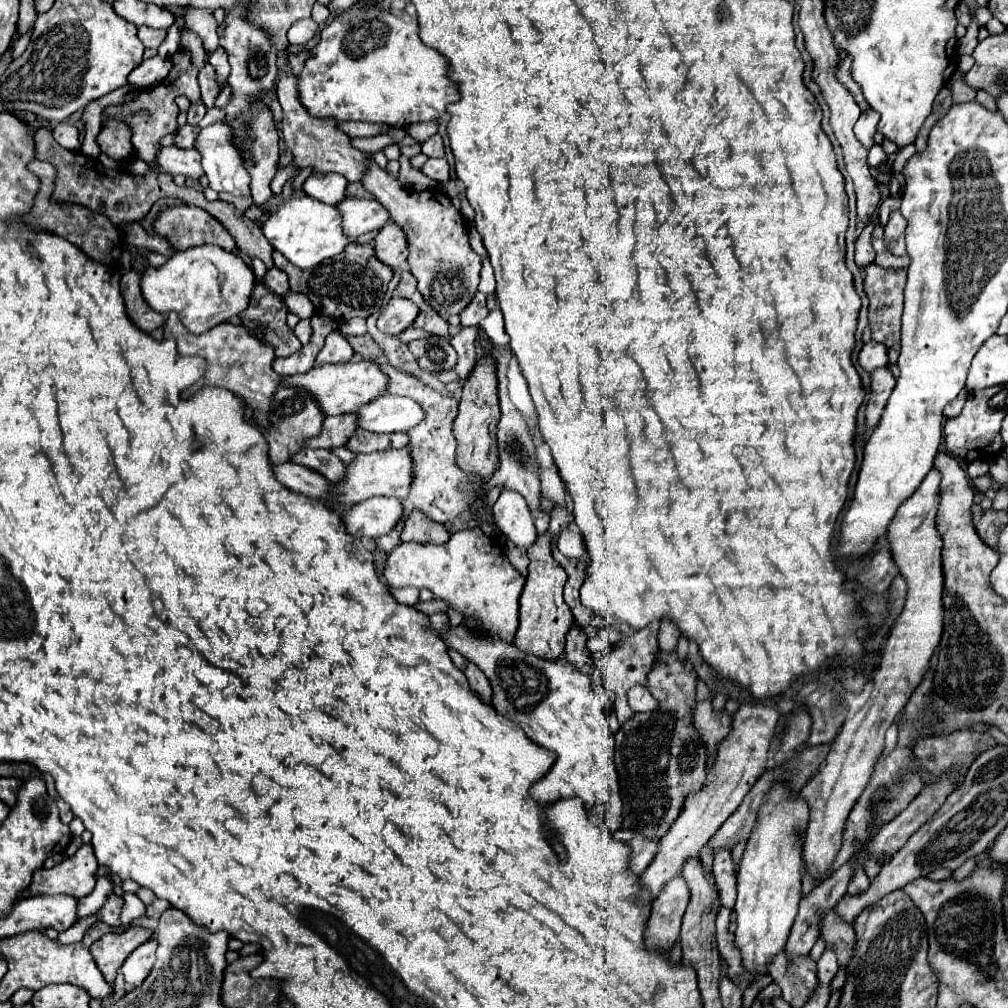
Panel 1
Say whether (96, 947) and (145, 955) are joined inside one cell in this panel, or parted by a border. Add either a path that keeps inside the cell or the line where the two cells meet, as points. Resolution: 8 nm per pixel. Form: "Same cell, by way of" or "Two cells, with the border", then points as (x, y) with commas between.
Two cells, with the border (120, 971), (121, 966), (133, 953), (133, 950), (136, 950), (143, 942), (148, 942), (149, 938), (152, 938), (152, 935), (154, 935)

